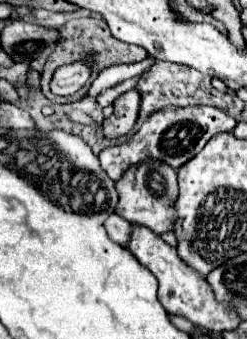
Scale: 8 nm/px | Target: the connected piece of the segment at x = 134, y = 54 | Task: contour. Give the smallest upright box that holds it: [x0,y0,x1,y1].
[41,17,147,103]

